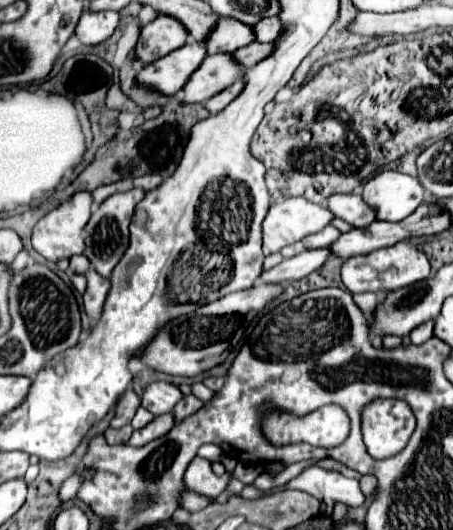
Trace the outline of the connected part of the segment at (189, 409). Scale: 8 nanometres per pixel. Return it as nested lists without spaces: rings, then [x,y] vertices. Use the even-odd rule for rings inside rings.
[[[186,395],[184,399],[182,399],[182,403],[178,403],[176,407],[174,407],[174,419],[176,421],[182,421],[182,419],[186,419],[186,417],[190,417],[190,415],[194,415],[198,409],[202,409],[202,401],[200,399],[196,399],[194,395]]]

